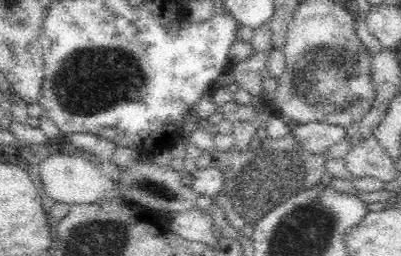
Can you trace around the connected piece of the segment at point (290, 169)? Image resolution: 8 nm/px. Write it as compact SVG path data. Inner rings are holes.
M292 134L284 140L269 138L256 149L250 149L245 153L235 151L221 153L213 150L213 155L204 153L195 161L196 170L218 169L224 176L225 187L228 195L232 197L234 211L240 213L247 223L255 223L262 219L272 208L278 207L286 201L286 197L296 195L308 188L320 184L320 178L325 175L324 163L327 157L313 157L298 149Z

